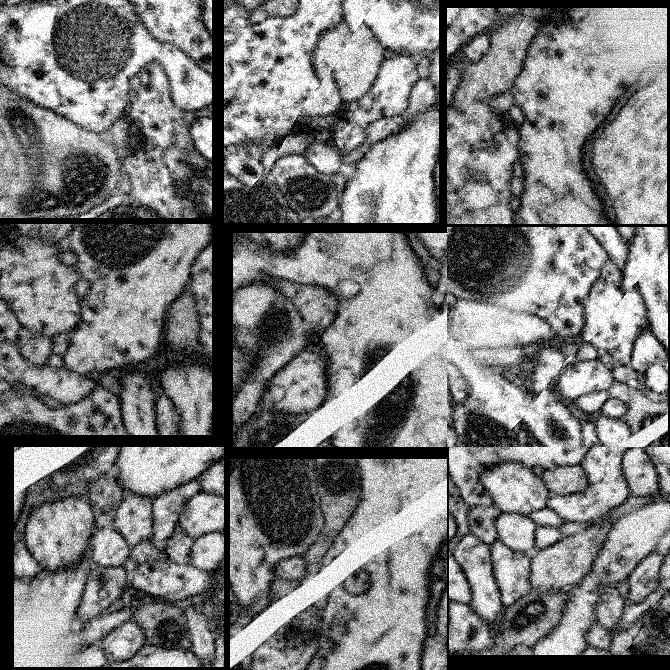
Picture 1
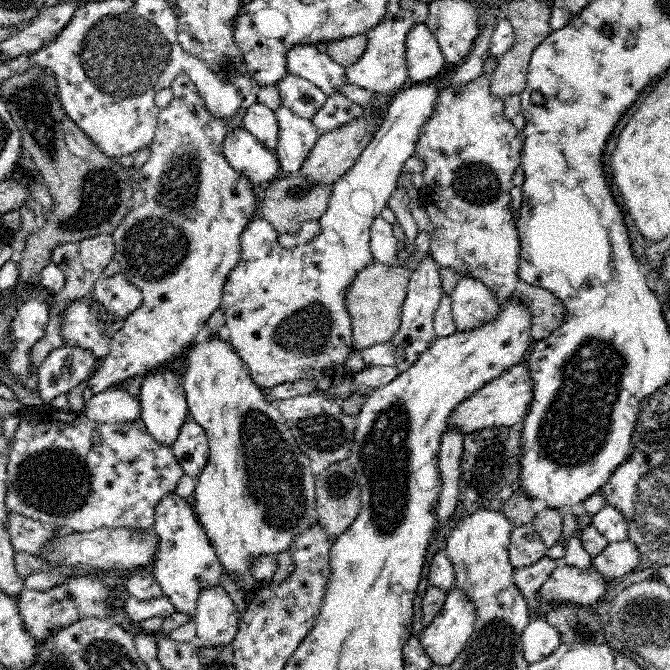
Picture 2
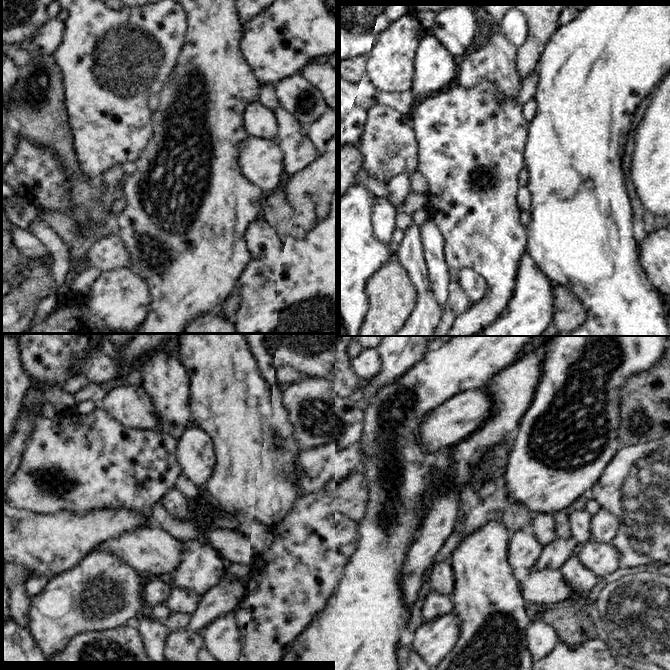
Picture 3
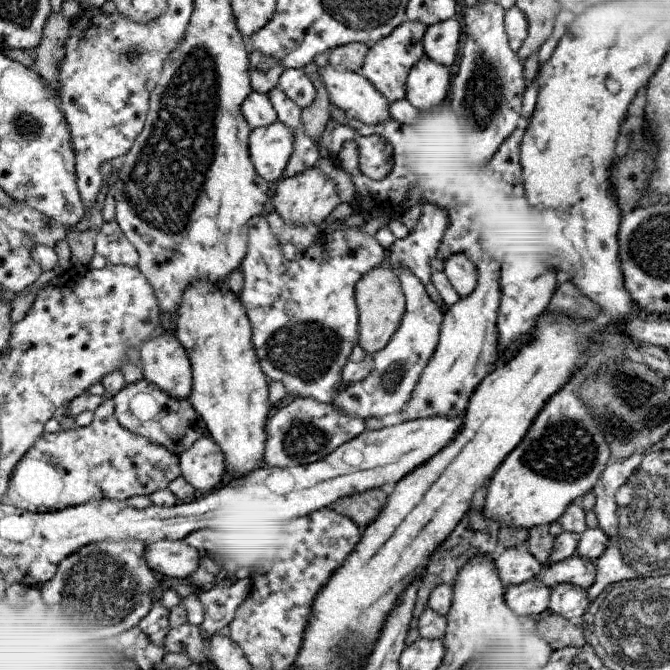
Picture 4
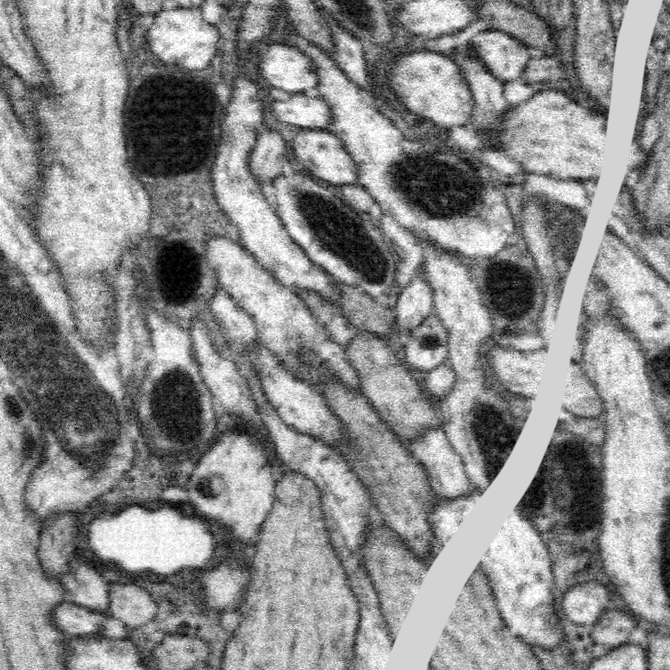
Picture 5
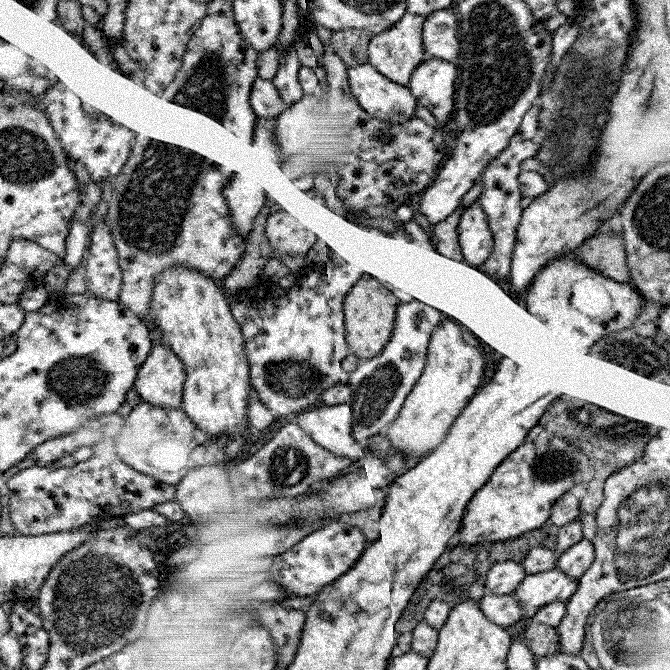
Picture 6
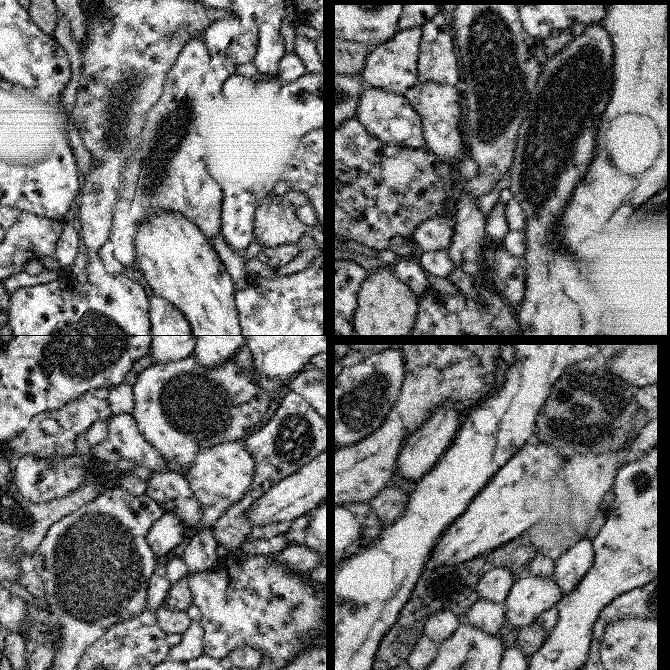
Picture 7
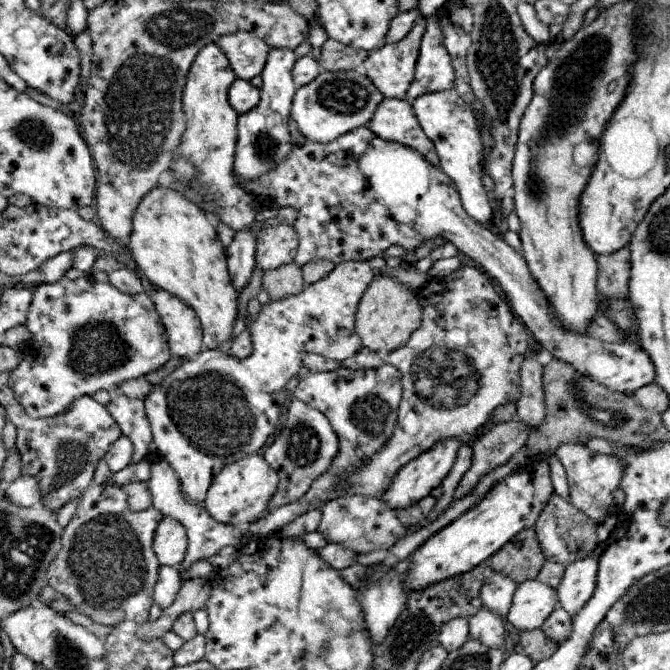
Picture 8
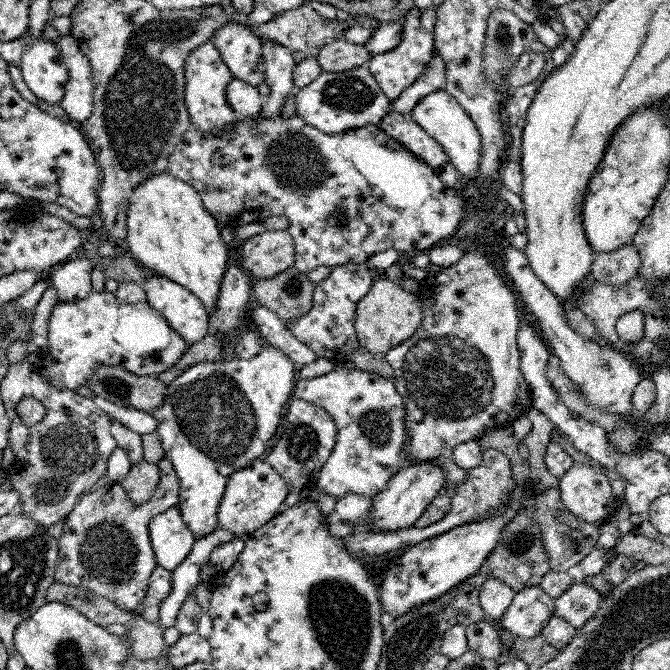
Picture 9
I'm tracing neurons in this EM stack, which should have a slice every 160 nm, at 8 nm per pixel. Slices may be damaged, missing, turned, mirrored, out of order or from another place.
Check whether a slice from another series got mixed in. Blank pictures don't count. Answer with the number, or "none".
5

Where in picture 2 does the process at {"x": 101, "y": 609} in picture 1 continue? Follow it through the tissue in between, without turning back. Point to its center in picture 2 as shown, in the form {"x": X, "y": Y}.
{"x": 529, "y": 580}

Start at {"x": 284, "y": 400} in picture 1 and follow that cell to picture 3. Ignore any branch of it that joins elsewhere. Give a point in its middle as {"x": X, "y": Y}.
{"x": 458, "y": 418}

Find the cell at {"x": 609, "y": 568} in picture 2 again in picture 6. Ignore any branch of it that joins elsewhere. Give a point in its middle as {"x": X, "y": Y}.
{"x": 538, "y": 590}

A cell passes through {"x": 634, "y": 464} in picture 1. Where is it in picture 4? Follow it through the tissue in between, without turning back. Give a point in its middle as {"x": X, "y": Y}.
{"x": 428, "y": 85}

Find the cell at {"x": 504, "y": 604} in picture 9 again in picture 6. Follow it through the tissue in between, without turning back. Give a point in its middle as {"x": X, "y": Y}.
{"x": 504, "y": 578}

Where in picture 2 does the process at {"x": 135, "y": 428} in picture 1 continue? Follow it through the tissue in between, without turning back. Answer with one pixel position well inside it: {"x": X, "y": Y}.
{"x": 163, "y": 397}

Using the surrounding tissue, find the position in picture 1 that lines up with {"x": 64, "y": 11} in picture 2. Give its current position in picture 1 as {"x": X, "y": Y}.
{"x": 36, "y": 0}

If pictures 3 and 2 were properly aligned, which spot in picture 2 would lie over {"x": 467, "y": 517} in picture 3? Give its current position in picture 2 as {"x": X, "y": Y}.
{"x": 465, "y": 525}

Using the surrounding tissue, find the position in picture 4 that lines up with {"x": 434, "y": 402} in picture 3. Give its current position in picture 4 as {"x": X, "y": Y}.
{"x": 432, "y": 410}

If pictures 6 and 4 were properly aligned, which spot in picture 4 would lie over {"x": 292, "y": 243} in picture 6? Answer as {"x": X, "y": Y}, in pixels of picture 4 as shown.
{"x": 296, "y": 226}

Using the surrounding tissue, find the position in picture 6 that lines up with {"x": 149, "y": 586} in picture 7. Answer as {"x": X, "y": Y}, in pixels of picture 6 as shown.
{"x": 152, "y": 609}

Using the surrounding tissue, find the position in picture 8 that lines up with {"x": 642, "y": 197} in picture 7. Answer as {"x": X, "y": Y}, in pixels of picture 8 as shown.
{"x": 642, "y": 199}

